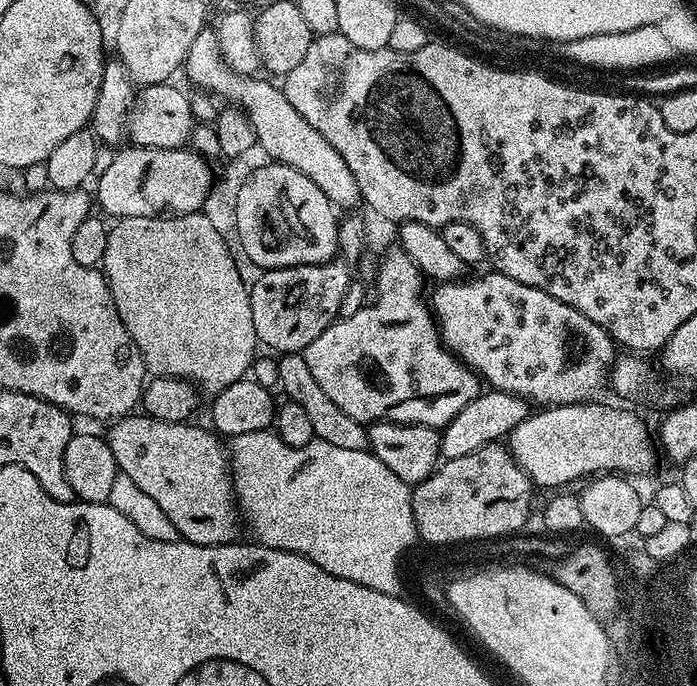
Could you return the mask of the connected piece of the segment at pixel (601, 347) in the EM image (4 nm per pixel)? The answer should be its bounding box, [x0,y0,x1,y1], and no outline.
[430,270,618,406]

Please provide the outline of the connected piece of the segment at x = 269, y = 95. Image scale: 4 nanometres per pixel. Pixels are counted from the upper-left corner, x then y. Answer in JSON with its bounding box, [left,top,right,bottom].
[186,30,361,209]

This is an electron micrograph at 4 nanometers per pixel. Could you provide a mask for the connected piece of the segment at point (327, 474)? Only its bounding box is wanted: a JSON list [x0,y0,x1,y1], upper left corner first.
[230,430,418,596]

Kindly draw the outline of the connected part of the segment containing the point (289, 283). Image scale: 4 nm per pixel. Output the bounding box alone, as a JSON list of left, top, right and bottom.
[250,258,354,354]

